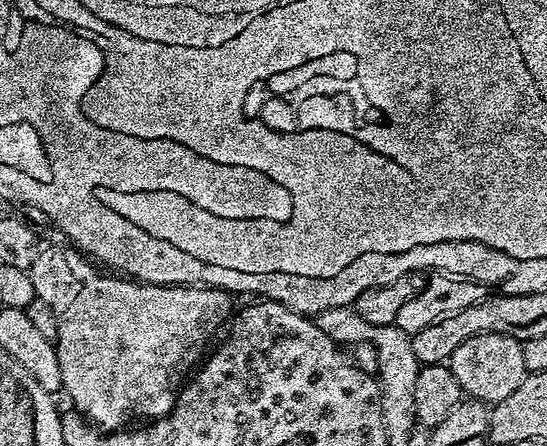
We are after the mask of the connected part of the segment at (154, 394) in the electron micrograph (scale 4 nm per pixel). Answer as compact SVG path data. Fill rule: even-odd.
M44 247L29 271L36 297L49 302L59 323L59 338L54 343L55 353L61 366L63 388L75 403L72 405L103 430L122 429L132 423L130 420L134 416L168 416L185 377L204 359L211 335L218 330L223 319L226 321L232 315L232 293L224 288L145 284L115 274L102 276L98 267L90 268L86 264L88 261L82 251L66 247ZM67 272L71 272L75 279L75 293L68 304Z

